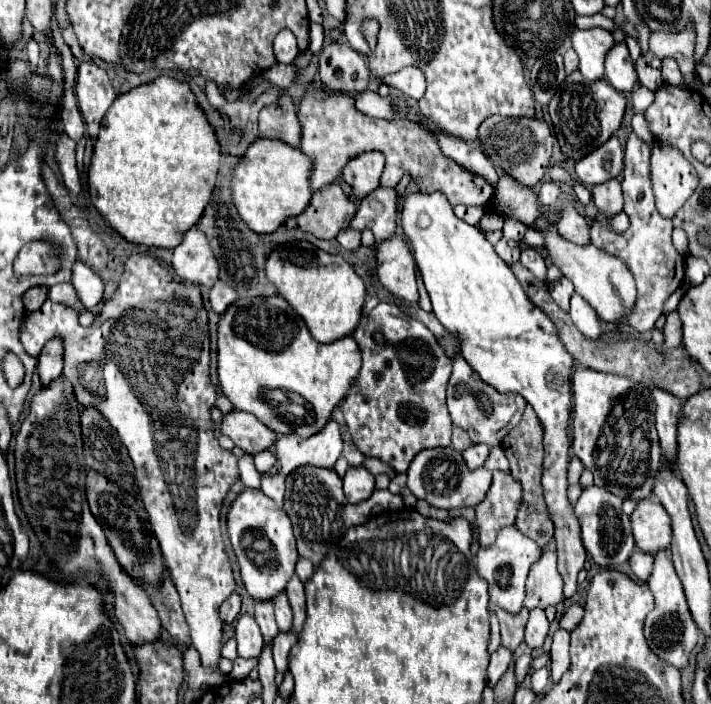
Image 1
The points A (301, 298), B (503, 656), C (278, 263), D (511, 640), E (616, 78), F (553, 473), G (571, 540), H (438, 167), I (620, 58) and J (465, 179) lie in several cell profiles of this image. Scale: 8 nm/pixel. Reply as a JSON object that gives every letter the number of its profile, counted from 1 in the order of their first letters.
{"A":1,"B":2,"C":1,"D":3,"E":4,"F":5,"G":5,"H":6,"I":4,"J":6}

